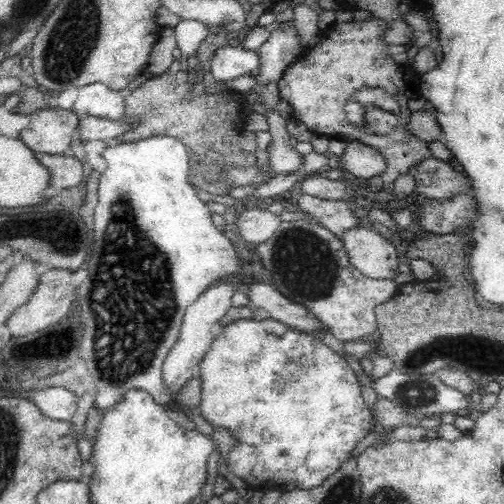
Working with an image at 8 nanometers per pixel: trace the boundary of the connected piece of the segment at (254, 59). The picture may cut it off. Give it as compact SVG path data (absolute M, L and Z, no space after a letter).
M220 46L210 58L209 71L214 81L228 82L258 69L258 51L236 46Z

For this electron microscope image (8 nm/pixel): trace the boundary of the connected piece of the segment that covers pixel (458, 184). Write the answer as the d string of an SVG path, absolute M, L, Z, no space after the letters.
M432 156L414 165L408 172L415 178L418 194L431 200L446 201L467 191L468 195L473 195L469 178L442 159Z

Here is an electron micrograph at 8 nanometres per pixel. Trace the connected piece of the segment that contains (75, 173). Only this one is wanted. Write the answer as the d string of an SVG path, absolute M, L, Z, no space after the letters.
M37 153L35 157L47 168L48 175L51 176L48 193L60 192L63 189L77 186L87 173L83 170L83 164L79 161L77 155L52 156Z

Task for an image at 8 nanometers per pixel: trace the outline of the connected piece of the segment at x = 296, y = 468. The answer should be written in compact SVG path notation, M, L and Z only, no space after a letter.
M240 318L227 324L222 332L215 337L211 348L203 356L199 363L198 371L202 379L202 391L200 410L202 416L212 424L212 426L228 426L228 428L238 428L238 434L242 436L242 446L235 446L229 454L227 468L232 471L234 476L242 478L246 484L256 486L256 489L262 489L262 486L270 486L276 482L296 482L296 488L304 489L317 487L323 483L340 465L348 459L348 455L362 438L372 432L372 423L375 422L374 415L364 403L360 395L360 383L354 370L346 361L346 358L337 354L332 349L325 346L321 341L315 338L313 334L307 334L306 331L299 328L290 327L287 324L278 322L272 318L269 319L248 319Z

